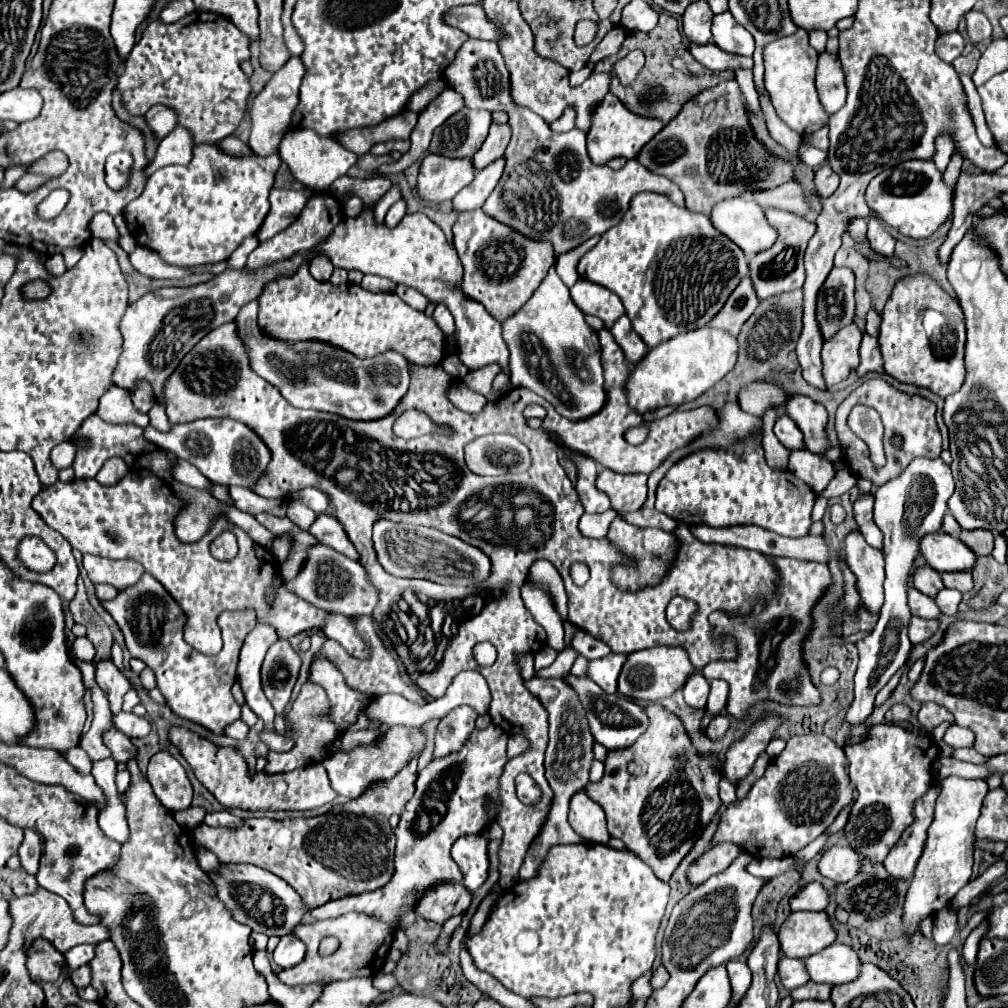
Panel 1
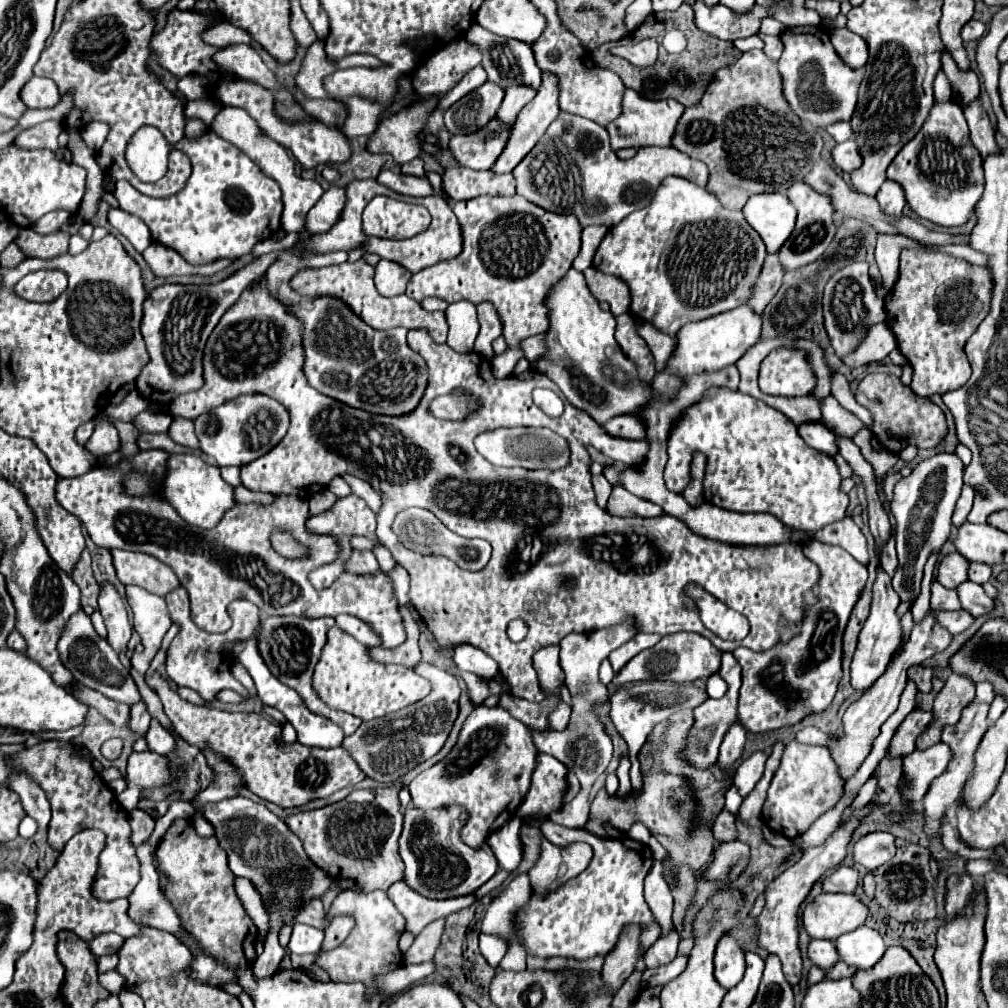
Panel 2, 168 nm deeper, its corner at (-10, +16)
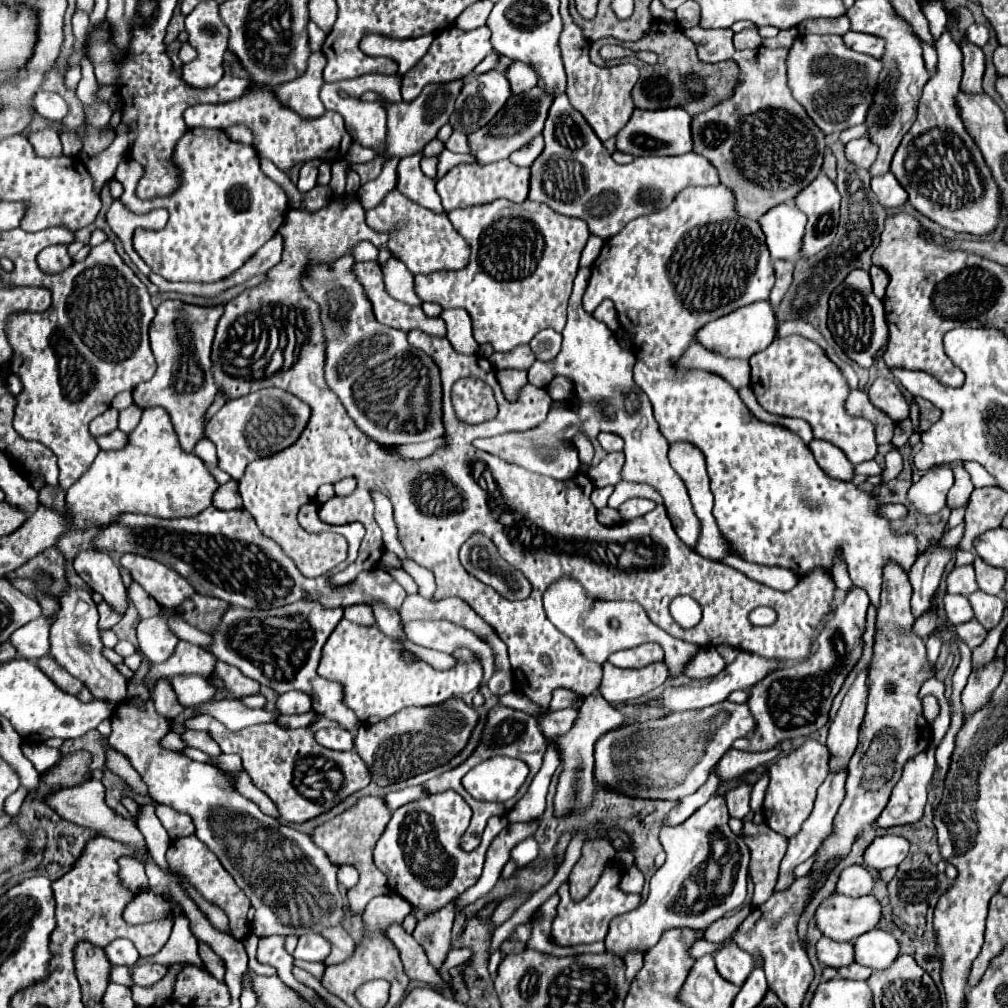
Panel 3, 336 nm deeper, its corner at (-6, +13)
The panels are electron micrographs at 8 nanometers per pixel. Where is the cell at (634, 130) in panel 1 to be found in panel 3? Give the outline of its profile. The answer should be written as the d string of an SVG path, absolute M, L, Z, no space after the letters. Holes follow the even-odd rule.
M682 107L668 109L634 109L630 121L616 135L616 149L630 155L684 155L692 147L692 117Z

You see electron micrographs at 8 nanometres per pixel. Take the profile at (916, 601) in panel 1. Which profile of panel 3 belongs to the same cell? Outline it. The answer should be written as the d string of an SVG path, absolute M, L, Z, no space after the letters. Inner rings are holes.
M946 593L942 601L944 601L944 611L946 611L946 615L948 615L948 621L950 621L950 623L958 625L958 623L970 621L970 619L974 617L972 607L970 607L970 603L968 603L968 599L966 599L966 597Z

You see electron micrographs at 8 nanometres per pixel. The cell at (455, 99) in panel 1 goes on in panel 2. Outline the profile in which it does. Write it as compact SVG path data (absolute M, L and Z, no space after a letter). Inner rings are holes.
M476 66L474 70L470 70L442 100L440 100L440 110L450 108L454 102L458 102L462 96L466 96L468 92L476 90L478 86L482 86L486 82L486 70L482 66Z

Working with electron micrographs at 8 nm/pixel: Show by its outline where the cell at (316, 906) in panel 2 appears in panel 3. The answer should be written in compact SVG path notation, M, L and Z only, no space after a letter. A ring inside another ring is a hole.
M328 927L322 929L322 935L332 943L332 953L330 957L324 961L326 965L334 965L334 963L342 963L344 959L348 959L354 953L354 939L346 933L344 927Z

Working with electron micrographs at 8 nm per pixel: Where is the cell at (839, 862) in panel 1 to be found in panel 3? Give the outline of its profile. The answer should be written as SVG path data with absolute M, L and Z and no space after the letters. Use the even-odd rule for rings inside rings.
M898 835L876 837L864 851L864 865L876 871L900 865L908 855L908 847L910 843Z

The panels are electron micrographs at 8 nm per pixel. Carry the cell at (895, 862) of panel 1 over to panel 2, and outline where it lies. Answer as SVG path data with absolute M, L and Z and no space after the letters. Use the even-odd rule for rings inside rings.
M970 704L962 710L962 718L954 726L946 726L942 732L942 742L950 746L950 750L954 752L954 760L950 760L946 772L932 782L928 794L922 800L924 816L926 816L924 832L928 836L934 836L940 830L942 816L946 814L946 808L950 808L960 798L962 784L968 780L970 772L974 770L974 748L978 748L978 740L982 740L982 732L986 732L986 728L988 728L988 720L986 720L988 710L990 710L990 704Z

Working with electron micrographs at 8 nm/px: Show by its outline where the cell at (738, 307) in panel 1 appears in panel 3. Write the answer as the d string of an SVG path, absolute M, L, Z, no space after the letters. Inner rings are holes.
M774 261L774 273L776 273L776 283L774 289L770 291L770 305L776 307L782 299L782 295L788 291L790 287L790 279L792 279L792 271L794 271L794 263L792 261Z

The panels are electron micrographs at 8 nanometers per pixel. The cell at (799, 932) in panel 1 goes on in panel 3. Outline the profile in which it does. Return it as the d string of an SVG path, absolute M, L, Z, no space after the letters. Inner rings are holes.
M834 893L820 903L814 919L822 935L834 941L852 941L878 925L880 903L874 895L854 899Z

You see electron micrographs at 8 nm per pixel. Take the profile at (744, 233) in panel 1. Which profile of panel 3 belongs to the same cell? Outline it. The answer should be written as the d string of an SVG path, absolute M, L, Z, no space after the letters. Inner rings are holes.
M792 201L772 207L758 219L758 223L766 235L772 261L794 261L800 255L800 239L806 225L806 215L802 215L802 211L798 211Z

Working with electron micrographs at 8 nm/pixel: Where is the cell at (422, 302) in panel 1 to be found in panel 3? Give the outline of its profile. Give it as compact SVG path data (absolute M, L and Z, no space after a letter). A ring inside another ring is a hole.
M496 199L492 203L454 209L448 213L454 229L470 245L470 261L458 271L434 271L414 277L414 291L422 301L434 301L446 307L462 307L472 317L474 337L478 343L492 343L494 351L508 353L518 345L528 345L530 339L542 329L562 331L566 325L566 307L572 291L572 281L578 271L578 259L586 239L590 237L588 225L582 219L566 217L542 203L526 201L512 203Z

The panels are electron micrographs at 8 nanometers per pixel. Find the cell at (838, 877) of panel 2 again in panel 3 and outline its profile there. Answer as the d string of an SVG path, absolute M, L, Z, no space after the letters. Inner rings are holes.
M852 865L840 873L836 893L848 895L848 897L862 897L872 891L872 875L862 865Z

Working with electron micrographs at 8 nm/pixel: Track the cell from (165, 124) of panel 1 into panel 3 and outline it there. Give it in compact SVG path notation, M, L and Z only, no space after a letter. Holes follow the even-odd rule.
M206 1L206 3L200 3L188 17L186 17L186 31L190 35L190 45L198 51L198 57L192 61L192 63L186 63L182 67L182 81L188 85L188 87L194 87L194 89L206 89L206 87L212 87L214 83L218 83L224 75L224 67L222 67L222 61L224 61L224 51L228 47L228 31L218 15L218 3L216 1Z

